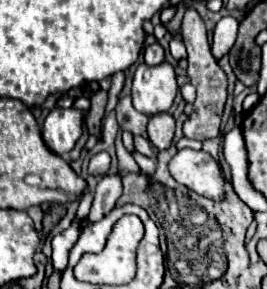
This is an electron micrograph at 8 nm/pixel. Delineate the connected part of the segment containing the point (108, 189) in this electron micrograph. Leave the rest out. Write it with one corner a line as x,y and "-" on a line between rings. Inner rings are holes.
104,175
100,179
100,183
96,185
96,191
94,191
94,203
92,203
92,209
88,213
88,223
96,223
98,219
104,217
104,213
108,213
118,197
122,195
122,183
120,183
120,177
114,175

